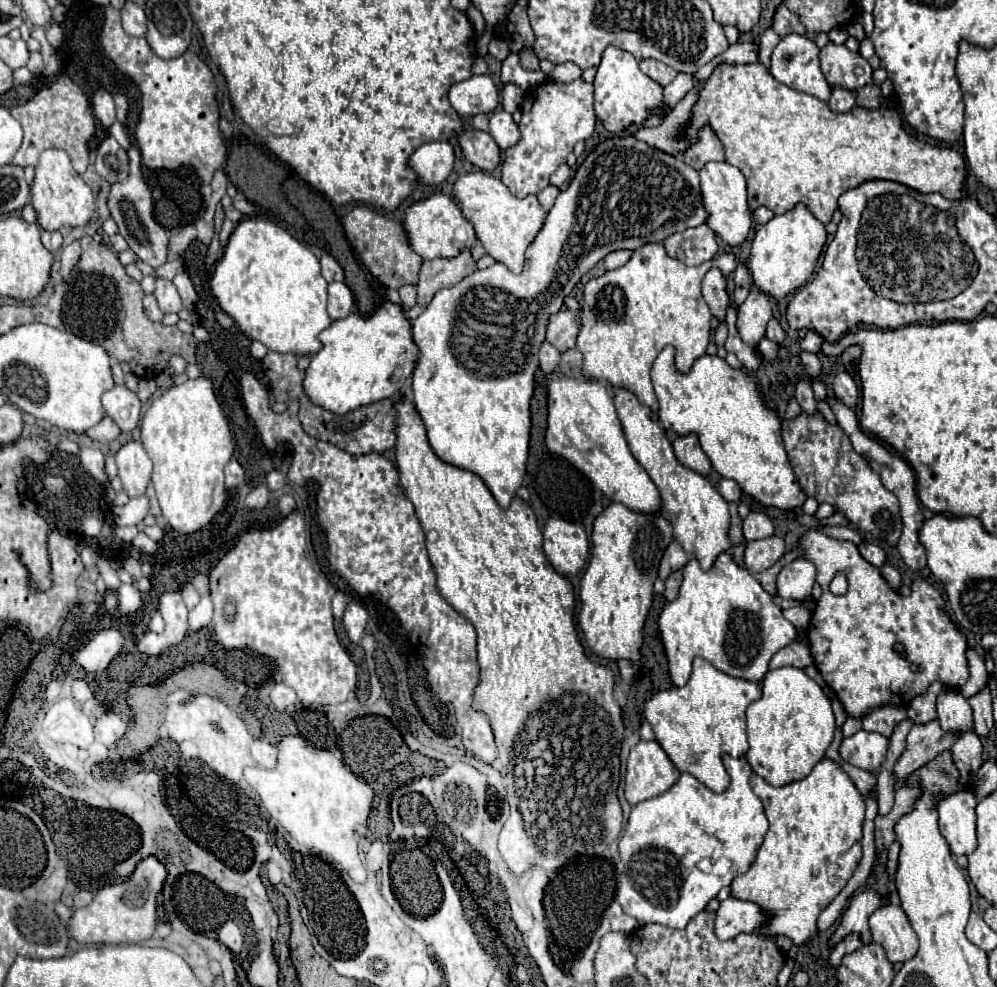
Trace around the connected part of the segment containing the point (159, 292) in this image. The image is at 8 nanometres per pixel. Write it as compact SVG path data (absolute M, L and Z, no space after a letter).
M157 280L157 288L155 288L155 298L159 302L159 308L163 312L181 312L183 310L183 304L181 304L181 298L177 294L177 288L173 286L173 282L169 280Z

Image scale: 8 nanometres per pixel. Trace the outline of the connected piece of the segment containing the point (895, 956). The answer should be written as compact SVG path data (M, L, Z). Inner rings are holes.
M895 904L881 906L869 916L869 926L873 942L885 948L887 958L893 964L915 958L919 950L919 940L901 906Z

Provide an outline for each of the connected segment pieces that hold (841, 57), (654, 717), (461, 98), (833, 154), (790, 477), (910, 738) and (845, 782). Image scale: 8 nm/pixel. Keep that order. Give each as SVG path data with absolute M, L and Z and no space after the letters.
M829 42L819 52L821 70L829 86L859 90L873 82L873 70L859 52L849 52L843 44Z
M693 660L693 674L683 688L657 692L645 704L645 720L651 724L659 746L667 752L671 762L691 776L695 776L709 790L721 794L729 786L729 774L723 766L723 756L745 756L749 750L745 734L745 710L761 696L761 684L733 678L713 668L707 660Z
M483 74L453 84L449 90L449 102L459 112L459 116L469 118L481 112L493 112L499 102L499 94L493 80Z
M759 62L733 66L721 64L707 78L699 102L693 108L691 124L685 128L685 136L689 138L689 142L697 140L697 130L707 120L723 142L725 160L731 166L739 168L747 180L747 198L751 210L765 206L773 210L773 214L785 214L797 202L805 202L823 224L829 224L833 212L837 210L837 198L867 180L893 180L921 194L939 192L949 200L963 200L969 196L969 192L965 190L967 172L963 156L949 146L931 146L905 132L901 114L897 110L867 110L855 106L853 110L843 114L833 112L827 102L809 94L795 92L777 82L771 72Z
M669 346L661 350L661 354L655 358L653 368L651 368L651 380L655 386L655 394L659 400L659 422L665 430L671 430L679 436L687 434L697 434L703 452L711 460L713 468L729 480L735 480L739 488L755 498L761 504L779 508L779 510L791 510L791 508L801 508L805 502L805 492L801 490L787 452L783 448L783 438L781 438L781 422L773 410L767 410L763 404L763 398L759 396L757 384L751 380L751 376L745 370L731 368L723 358L719 356L701 356L695 360L693 368L689 374L679 374L675 370L673 358L669 356Z
M933 720L925 726L913 724L913 728L907 734L907 746L897 764L893 766L893 776L897 784L903 784L915 770L931 762L937 754L949 750L957 736L943 732L939 722Z
M823 758L803 780L781 788L751 774L751 788L765 806L769 832L749 872L731 882L731 896L755 902L771 914L761 934L783 934L801 946L817 934L817 916L859 866L865 800L853 780L829 758Z

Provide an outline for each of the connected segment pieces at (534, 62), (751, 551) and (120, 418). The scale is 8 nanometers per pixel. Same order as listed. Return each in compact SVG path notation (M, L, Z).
M523 48L519 52L519 56L521 56L521 68L523 70L539 70L539 58L535 54L531 54L527 48Z
M769 536L763 540L747 542L745 548L745 568L751 574L759 574L771 568L785 554L785 542L779 536Z
M113 386L101 396L103 408L107 416L121 428L121 432L129 432L137 426L141 416L141 402L135 392L127 390L125 386Z

